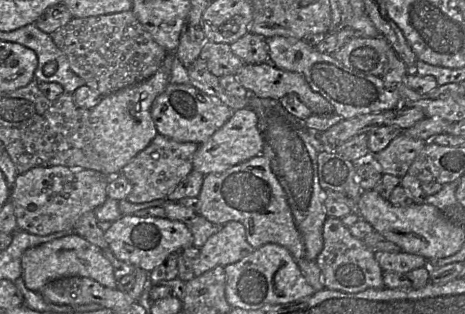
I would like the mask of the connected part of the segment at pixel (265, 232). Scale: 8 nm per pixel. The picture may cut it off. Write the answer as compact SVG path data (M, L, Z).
M260 154L223 173L206 175L198 198L201 202L199 215L215 224L225 225L231 221L242 223L246 229L247 242L254 249L269 243L285 247L315 292L325 289L316 261L305 257L302 237L295 224L287 196L265 155Z

